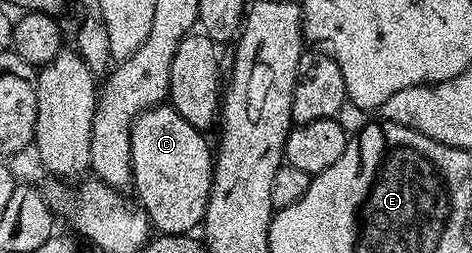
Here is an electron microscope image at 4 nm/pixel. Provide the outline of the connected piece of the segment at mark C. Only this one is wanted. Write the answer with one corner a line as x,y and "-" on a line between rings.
171,106
150,108
132,124
130,154
135,199
157,233
183,236
195,233
204,223
214,167
214,152
208,149
204,136

